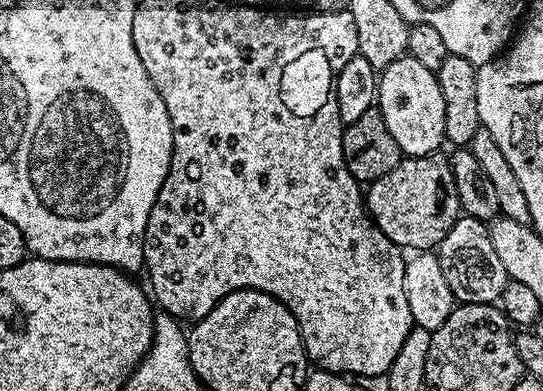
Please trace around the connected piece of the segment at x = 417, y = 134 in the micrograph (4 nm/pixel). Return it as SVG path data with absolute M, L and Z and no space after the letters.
M405 57L379 72L378 78L378 108L401 152L408 157L439 152L440 143L445 142L446 109L442 105L442 89L438 89L436 72L426 69L426 65L421 65L419 61Z

